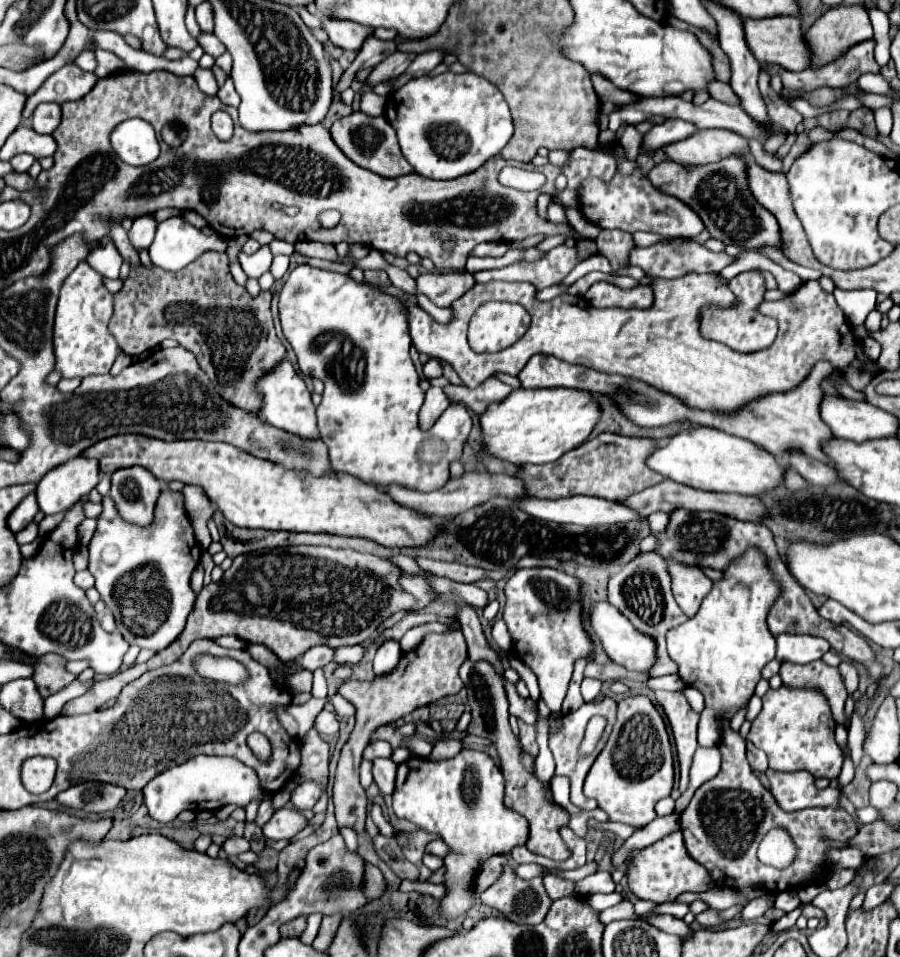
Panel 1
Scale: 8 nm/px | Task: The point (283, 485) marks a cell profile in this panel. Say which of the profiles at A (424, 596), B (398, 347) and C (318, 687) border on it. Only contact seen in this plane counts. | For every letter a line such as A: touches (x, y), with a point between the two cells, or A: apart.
A: apart
B: touches (353, 475)
C: apart

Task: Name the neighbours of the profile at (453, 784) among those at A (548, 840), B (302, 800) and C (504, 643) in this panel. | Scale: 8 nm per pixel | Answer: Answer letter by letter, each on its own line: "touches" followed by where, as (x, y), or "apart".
A: touches (510, 808)
B: apart
C: apart

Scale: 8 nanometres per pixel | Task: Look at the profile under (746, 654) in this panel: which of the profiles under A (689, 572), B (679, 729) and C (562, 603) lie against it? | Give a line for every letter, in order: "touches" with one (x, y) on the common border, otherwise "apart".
A: touches (702, 600)
B: touches (697, 730)
C: apart

